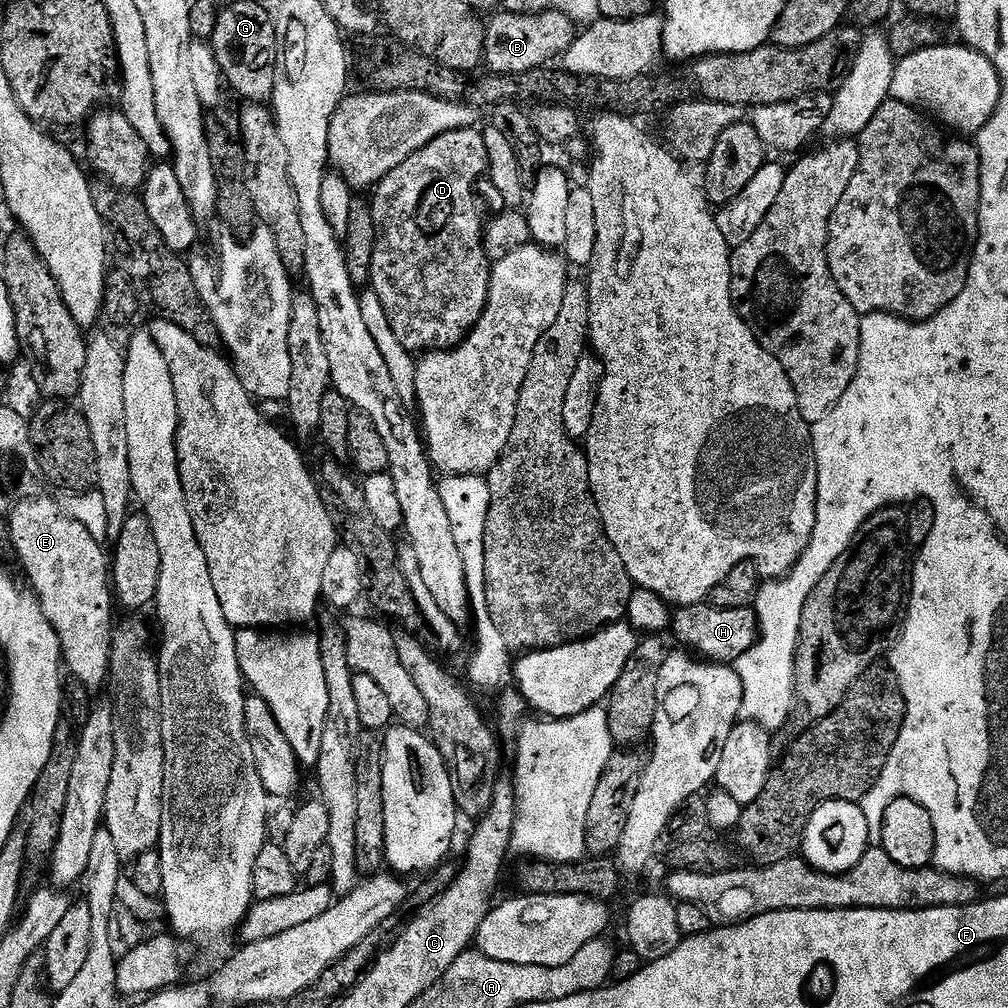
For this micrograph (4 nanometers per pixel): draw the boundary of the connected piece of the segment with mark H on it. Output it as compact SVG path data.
M710 602L685 604L675 609L670 628L672 632L676 631L685 649L699 654L705 661L718 664L731 665L760 639L760 619L756 617L755 607L726 610Z

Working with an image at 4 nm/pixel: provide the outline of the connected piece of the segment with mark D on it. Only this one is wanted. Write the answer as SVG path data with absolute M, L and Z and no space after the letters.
M479 127L459 128L442 134L407 158L375 189L379 224L372 280L394 334L413 353L453 349L463 343L484 315L491 288L492 267L485 252L486 217L476 193L480 175L488 172L488 151Z

